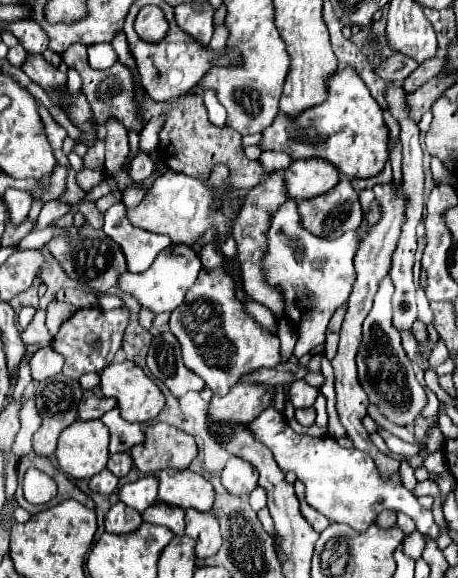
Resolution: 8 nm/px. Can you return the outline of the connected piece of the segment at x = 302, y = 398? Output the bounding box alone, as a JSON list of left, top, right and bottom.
[290,381,318,409]

